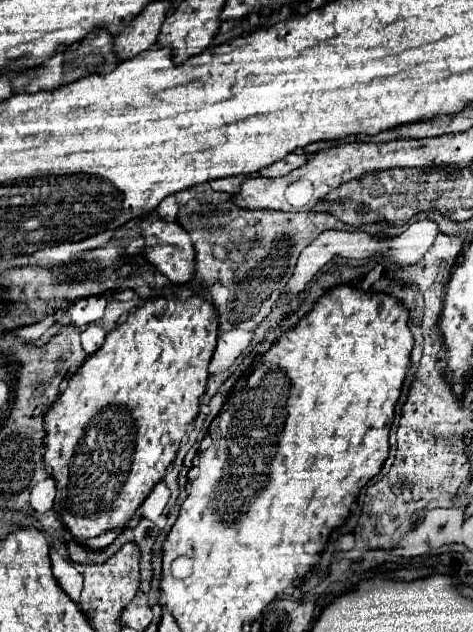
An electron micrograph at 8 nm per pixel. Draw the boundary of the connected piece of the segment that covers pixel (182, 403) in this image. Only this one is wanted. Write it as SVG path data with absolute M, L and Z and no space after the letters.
M197 293L195 297L189 297L185 303L179 303L175 299L157 297L157 299L147 301L141 307L137 307L127 317L125 323L121 323L117 329L107 333L105 345L95 355L85 359L81 369L69 379L67 389L59 395L57 403L53 403L53 407L45 415L45 433L47 435L45 435L43 461L51 467L51 477L55 479L55 485L57 485L57 497L55 497L55 507L53 509L59 515L61 523L71 531L71 535L75 539L87 541L87 539L99 537L101 533L107 533L111 529L125 527L131 521L131 517L137 513L141 503L147 499L151 489L165 477L165 471L171 465L171 461L175 459L175 453L177 453L179 443L181 443L181 439L183 439L183 435L187 431L187 425L199 413L199 401L201 401L201 395L205 393L205 387L207 387L207 379L209 379L207 367L209 367L211 355L215 351L215 343L217 343L215 307L205 299L205 293Z

